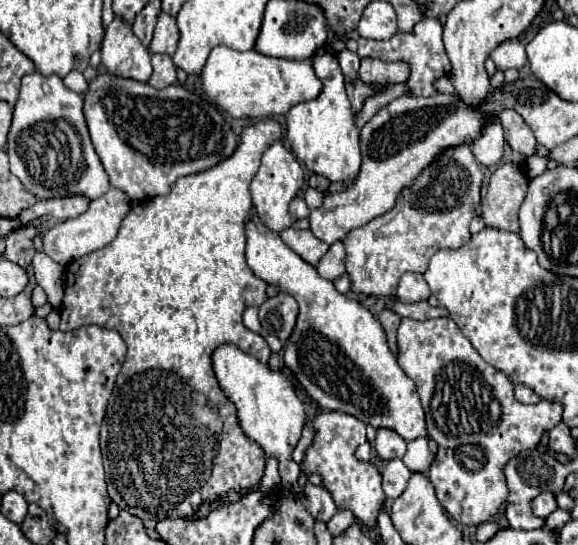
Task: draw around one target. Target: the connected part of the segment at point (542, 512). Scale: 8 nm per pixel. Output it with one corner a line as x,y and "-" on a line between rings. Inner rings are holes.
548,491
540,493
540,495
534,497
534,501
532,501
532,509
534,509
534,513
536,513
538,517
548,517
556,507
558,507
558,505
556,505
556,497

